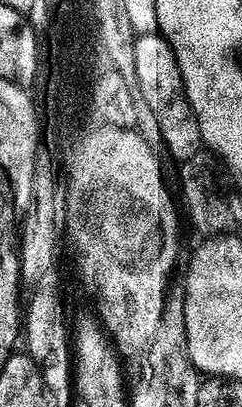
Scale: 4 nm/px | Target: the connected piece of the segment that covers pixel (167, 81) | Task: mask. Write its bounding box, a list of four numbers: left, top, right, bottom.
[134,33,203,163]

